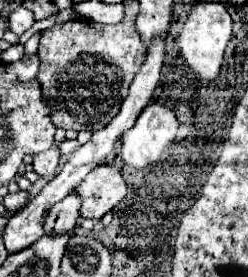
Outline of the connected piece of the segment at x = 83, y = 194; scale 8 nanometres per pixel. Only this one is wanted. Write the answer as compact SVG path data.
M96 166L74 190L82 198L80 216L100 220L126 196L126 190L128 186L118 168Z

